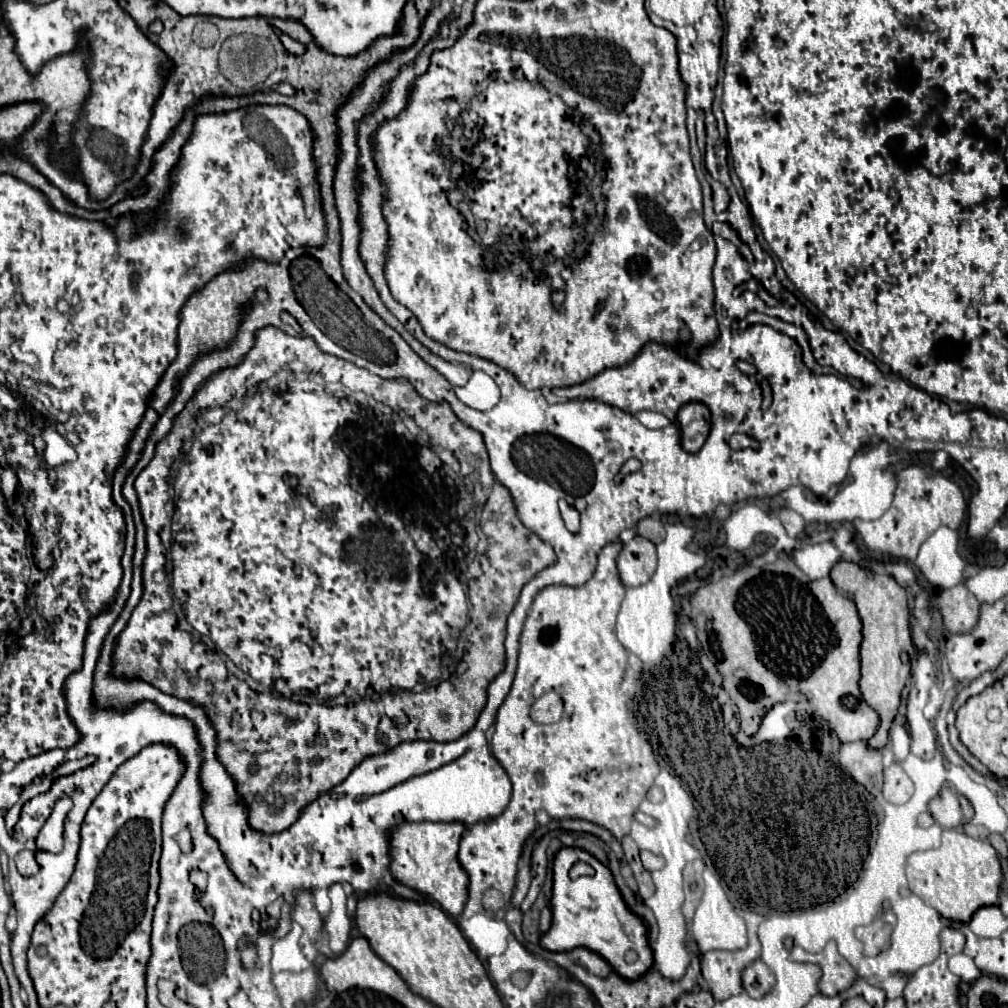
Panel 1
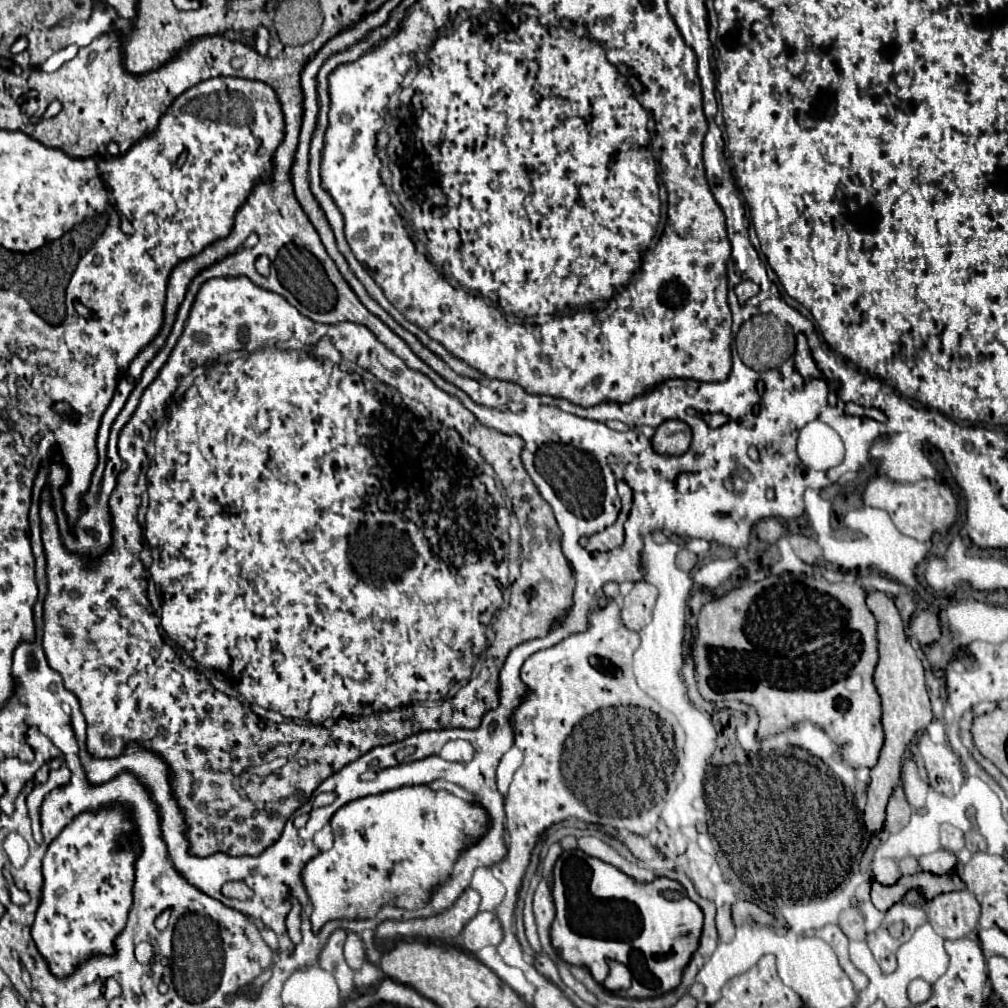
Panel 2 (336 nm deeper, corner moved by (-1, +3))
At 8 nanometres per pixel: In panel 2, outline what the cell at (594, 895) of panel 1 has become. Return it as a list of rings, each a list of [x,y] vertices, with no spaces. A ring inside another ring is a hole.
[[[581,850],[563,852],[555,862],[553,876],[553,898],[557,916],[551,930],[551,942],[561,960],[565,960],[567,964],[585,966],[599,984],[603,984],[609,976],[609,960],[625,964],[631,970],[631,988],[625,990],[627,998],[661,996],[679,984],[683,968],[687,966],[691,954],[697,950],[703,926],[701,908],[685,896],[685,890],[679,882],[673,882],[669,878],[655,878],[649,884],[639,884],[619,872],[615,866],[605,864],[599,858],[587,856]],[[665,892],[679,892],[679,898],[669,900],[665,898]]]

